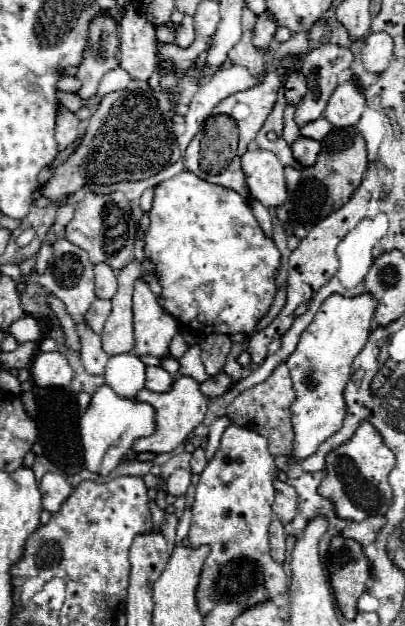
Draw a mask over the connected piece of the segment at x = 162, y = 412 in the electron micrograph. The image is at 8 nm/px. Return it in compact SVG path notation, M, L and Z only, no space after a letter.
M180 375L174 379L170 391L164 393L154 393L148 389L142 389L138 393L140 401L150 403L156 409L156 431L152 437L148 437L146 441L136 441L134 443L134 451L142 453L142 451L150 451L150 453L166 453L166 451L174 451L178 445L182 445L188 435L202 423L206 409L208 409L208 397L202 395L200 391L200 383L194 381L192 377Z

